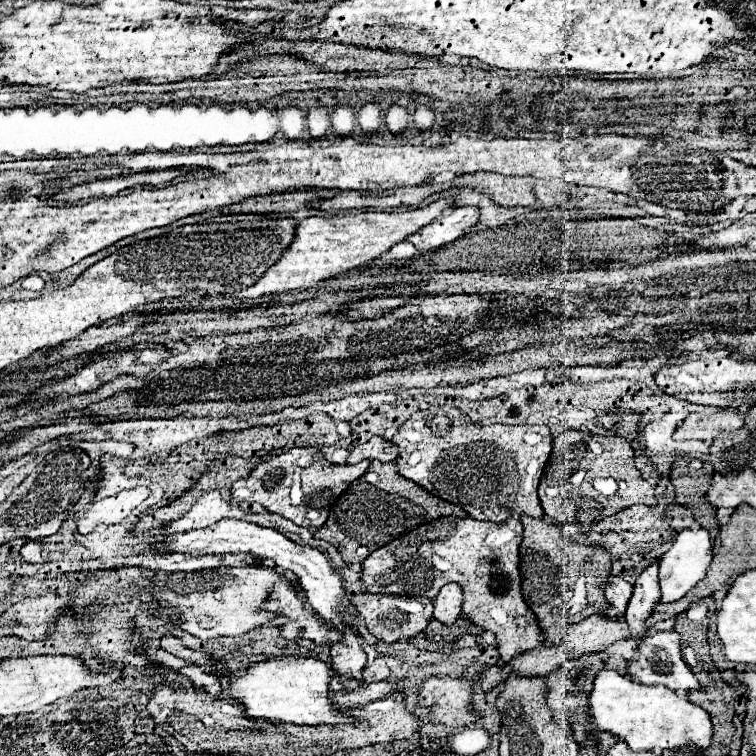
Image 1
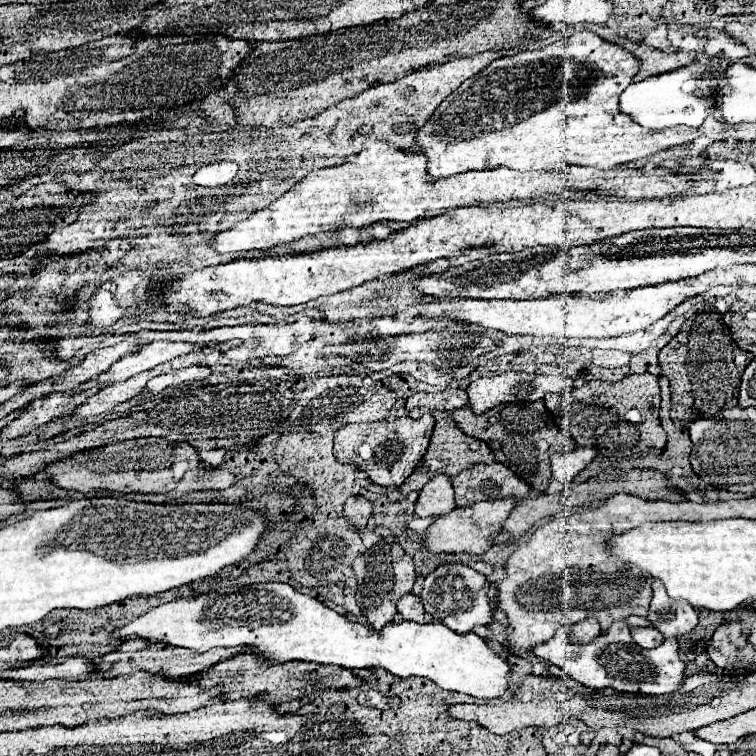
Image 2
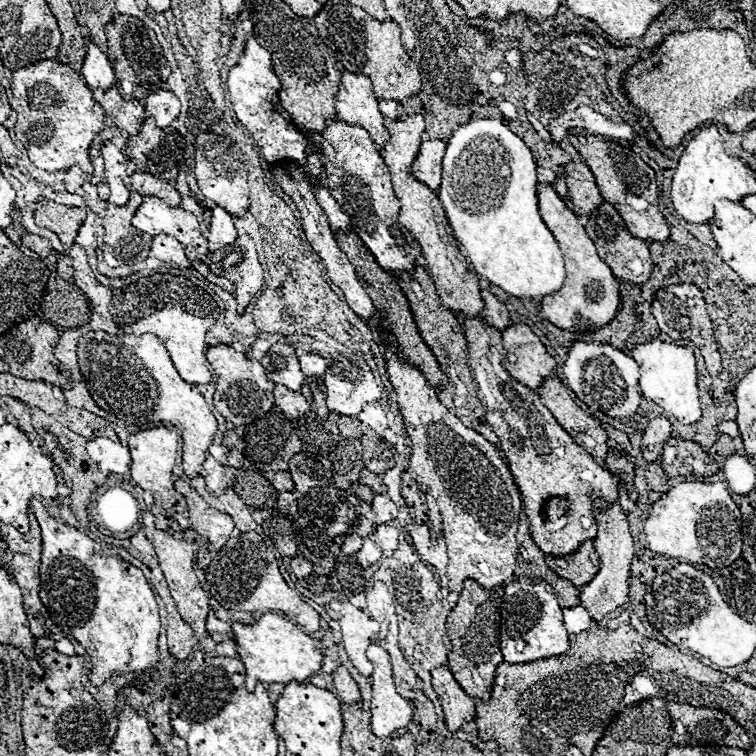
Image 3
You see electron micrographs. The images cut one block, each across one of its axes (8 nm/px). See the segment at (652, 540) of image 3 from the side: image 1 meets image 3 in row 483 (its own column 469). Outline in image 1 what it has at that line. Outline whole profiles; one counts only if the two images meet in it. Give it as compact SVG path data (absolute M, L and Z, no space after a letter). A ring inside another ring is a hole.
M430 676L420 688L420 704L426 706L434 722L446 726L468 726L476 720L470 712L472 682L460 678Z

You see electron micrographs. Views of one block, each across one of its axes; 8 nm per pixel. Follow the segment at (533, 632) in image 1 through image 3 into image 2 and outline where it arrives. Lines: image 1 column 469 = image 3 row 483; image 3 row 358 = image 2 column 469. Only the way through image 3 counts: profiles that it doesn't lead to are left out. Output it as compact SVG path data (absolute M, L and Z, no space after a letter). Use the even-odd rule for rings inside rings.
M478 464L452 478L456 490L456 506L474 504L480 500L500 500L500 498L528 498L532 492L526 482L522 482L504 464Z

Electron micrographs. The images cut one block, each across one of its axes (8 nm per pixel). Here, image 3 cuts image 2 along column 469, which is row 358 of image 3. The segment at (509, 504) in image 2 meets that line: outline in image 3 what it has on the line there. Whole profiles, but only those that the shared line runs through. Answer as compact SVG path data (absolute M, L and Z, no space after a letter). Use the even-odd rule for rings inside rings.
M526 324L508 326L502 332L502 344L506 350L504 368L520 384L538 390L546 378L556 374L556 360Z

